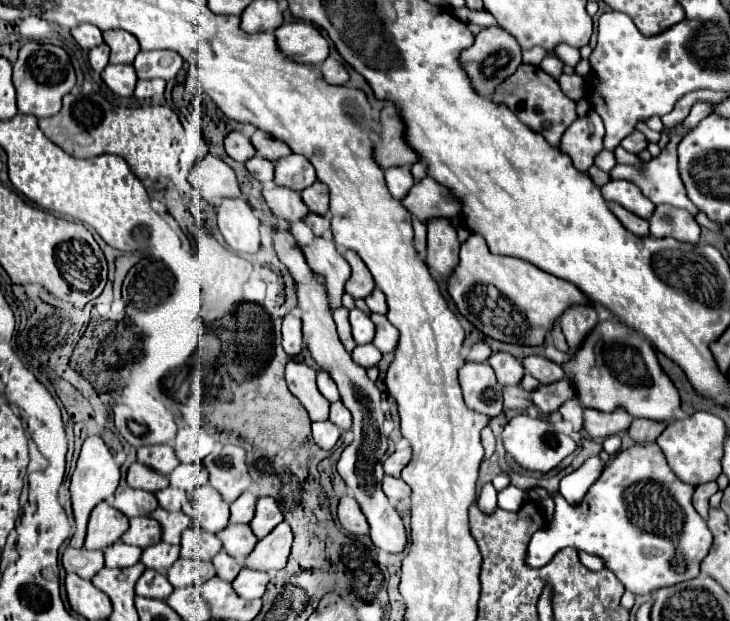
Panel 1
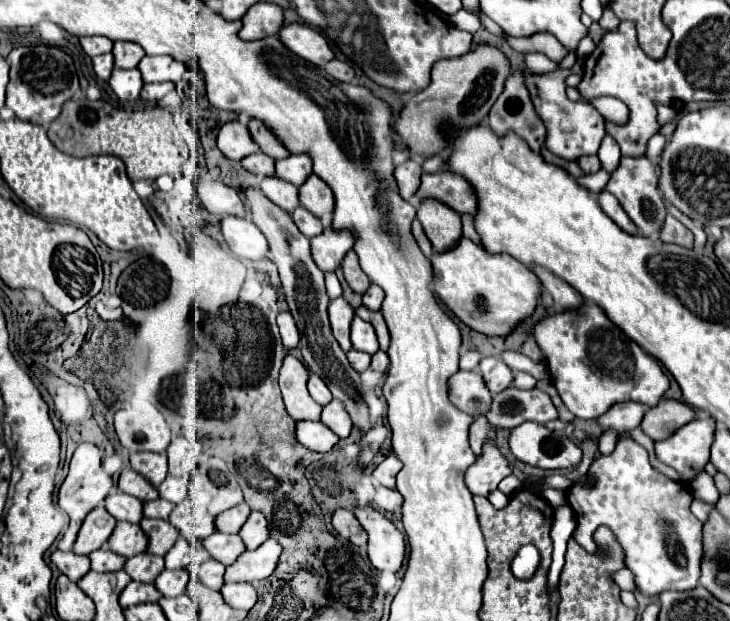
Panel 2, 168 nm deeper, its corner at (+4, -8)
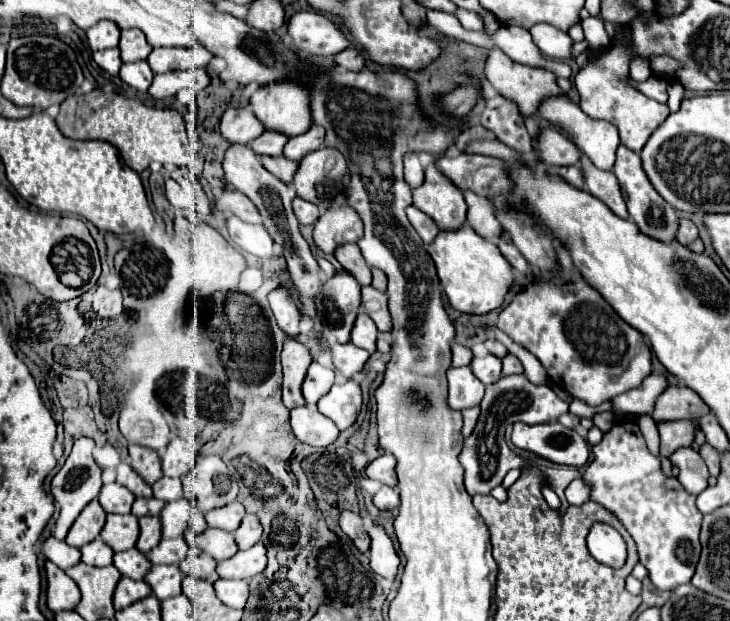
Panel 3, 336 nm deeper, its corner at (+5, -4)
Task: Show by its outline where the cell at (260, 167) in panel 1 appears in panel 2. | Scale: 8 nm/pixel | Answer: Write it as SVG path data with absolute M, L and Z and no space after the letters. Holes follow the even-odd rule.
M253 153L253 155L245 157L241 161L241 165L247 171L251 171L251 173L255 173L259 177L273 177L275 175L275 161L271 157L267 157L267 155L263 155L263 153Z

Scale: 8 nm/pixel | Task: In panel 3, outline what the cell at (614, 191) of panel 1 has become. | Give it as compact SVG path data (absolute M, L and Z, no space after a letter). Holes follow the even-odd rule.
M620 145L616 151L616 163L614 163L612 171L618 177L622 191L626 193L628 213L630 213L630 219L638 225L638 229L648 237L654 237L654 239L664 241L664 243L672 243L676 239L676 231L678 231L678 213L674 211L672 205L662 201L662 197L658 197L658 193L652 189L644 169L642 169L640 155L626 149L624 145Z

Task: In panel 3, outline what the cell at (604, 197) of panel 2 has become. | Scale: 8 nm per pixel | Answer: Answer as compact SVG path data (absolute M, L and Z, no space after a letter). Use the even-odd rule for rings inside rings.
M582 155L582 161L578 161L578 165L582 169L582 175L584 175L588 191L594 197L598 197L600 201L604 201L618 217L628 219L626 201L622 197L622 191L620 191L620 185L616 181L614 173L612 171L602 171L602 169L594 167L594 163L586 155Z

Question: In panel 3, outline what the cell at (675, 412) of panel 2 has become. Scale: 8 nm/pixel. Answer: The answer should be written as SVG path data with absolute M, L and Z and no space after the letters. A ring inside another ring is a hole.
M670 385L656 401L652 411L654 421L674 421L674 419L698 419L710 413L710 407L688 387Z

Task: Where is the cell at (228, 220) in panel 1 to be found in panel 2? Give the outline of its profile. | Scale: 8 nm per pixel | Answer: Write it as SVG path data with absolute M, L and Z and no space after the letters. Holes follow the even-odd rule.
M223 217L221 233L229 251L239 259L263 259L269 251L263 233L249 219Z

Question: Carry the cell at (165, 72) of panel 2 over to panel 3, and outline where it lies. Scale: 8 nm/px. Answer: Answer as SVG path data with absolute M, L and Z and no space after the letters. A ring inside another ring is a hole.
M160 47L154 49L148 57L148 63L154 73L168 73L176 69L192 69L192 67L206 67L208 61L200 61L198 49L194 47Z

